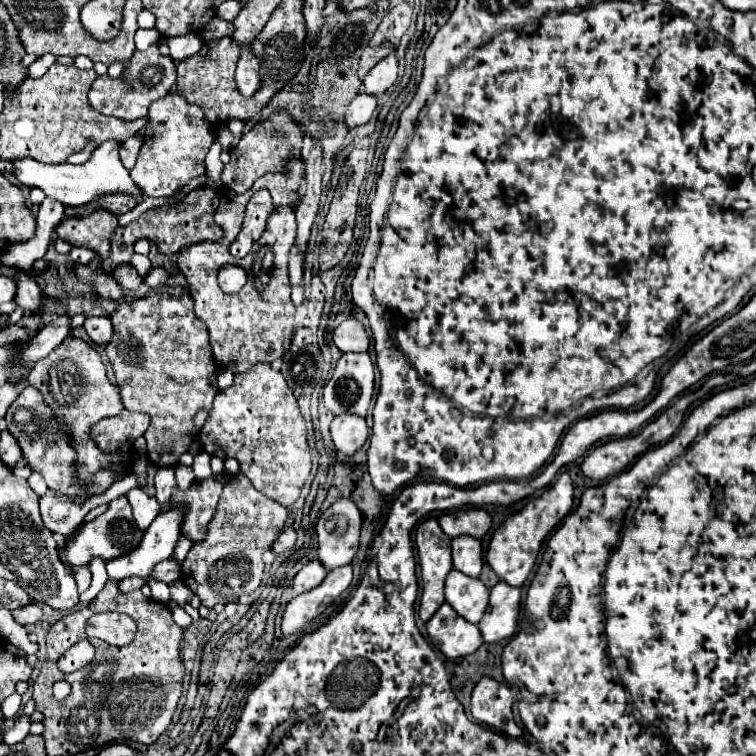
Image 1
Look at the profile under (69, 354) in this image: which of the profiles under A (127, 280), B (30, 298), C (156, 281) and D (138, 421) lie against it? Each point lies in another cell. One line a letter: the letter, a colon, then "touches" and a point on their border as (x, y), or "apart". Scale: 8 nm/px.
A: apart
B: apart
C: apart
D: touches (97, 444)

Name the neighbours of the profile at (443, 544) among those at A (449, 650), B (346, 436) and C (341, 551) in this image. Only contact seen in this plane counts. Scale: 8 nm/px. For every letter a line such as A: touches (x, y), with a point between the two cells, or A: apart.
A: touches (435, 611)
B: apart
C: apart

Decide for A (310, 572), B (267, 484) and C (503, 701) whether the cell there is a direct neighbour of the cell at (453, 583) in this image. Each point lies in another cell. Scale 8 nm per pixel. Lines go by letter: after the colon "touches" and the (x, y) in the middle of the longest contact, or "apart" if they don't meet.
A: apart
B: apart
C: apart

